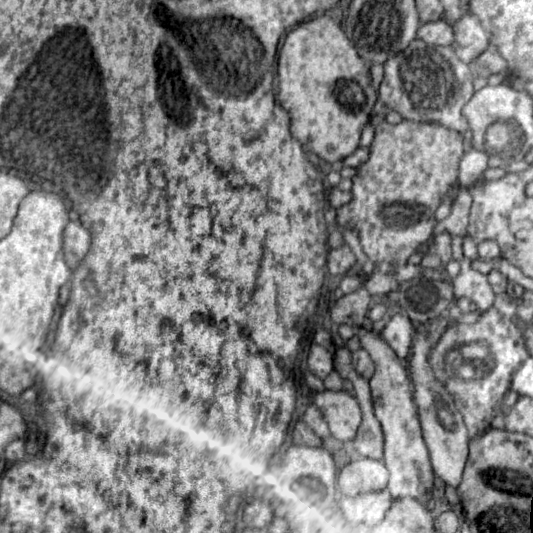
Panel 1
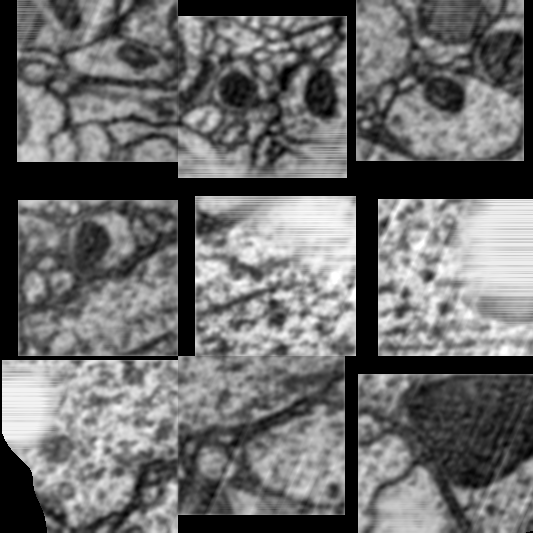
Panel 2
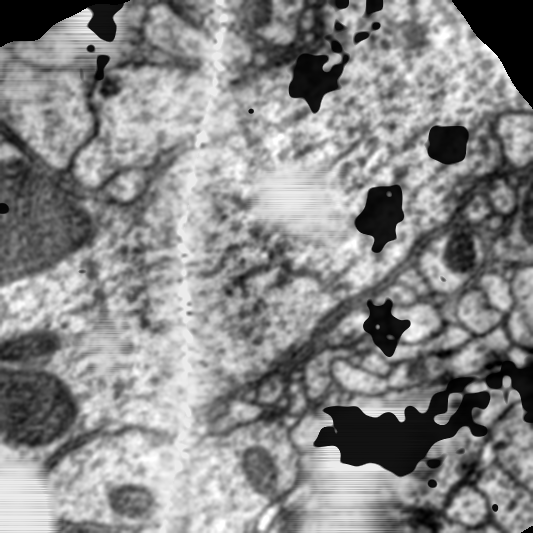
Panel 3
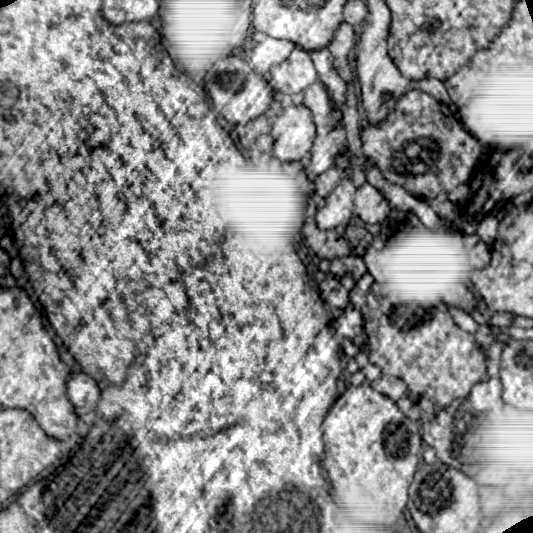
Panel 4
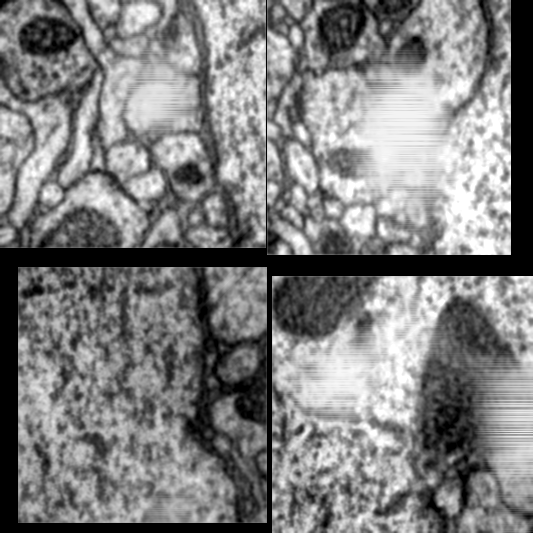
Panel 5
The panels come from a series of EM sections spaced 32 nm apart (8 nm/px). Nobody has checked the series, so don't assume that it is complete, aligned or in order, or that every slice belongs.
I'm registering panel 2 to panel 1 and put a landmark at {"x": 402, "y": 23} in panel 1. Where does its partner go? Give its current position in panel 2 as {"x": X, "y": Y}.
{"x": 508, "y": 31}

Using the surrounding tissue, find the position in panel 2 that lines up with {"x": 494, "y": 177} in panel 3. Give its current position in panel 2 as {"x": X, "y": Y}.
{"x": 35, "y": 304}

